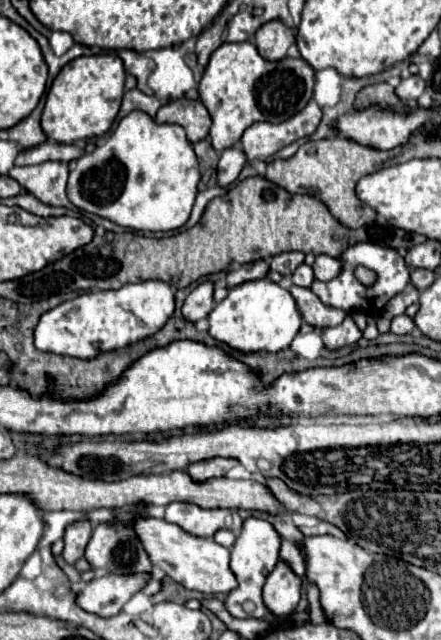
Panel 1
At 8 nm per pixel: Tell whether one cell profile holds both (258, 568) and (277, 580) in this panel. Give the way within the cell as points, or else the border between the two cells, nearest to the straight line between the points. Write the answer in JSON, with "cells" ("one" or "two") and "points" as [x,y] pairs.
{"cells":"two","points":[[274,621],[273,616],[271,616],[271,613],[264,605],[263,588],[268,575],[275,569],[279,560]]}

